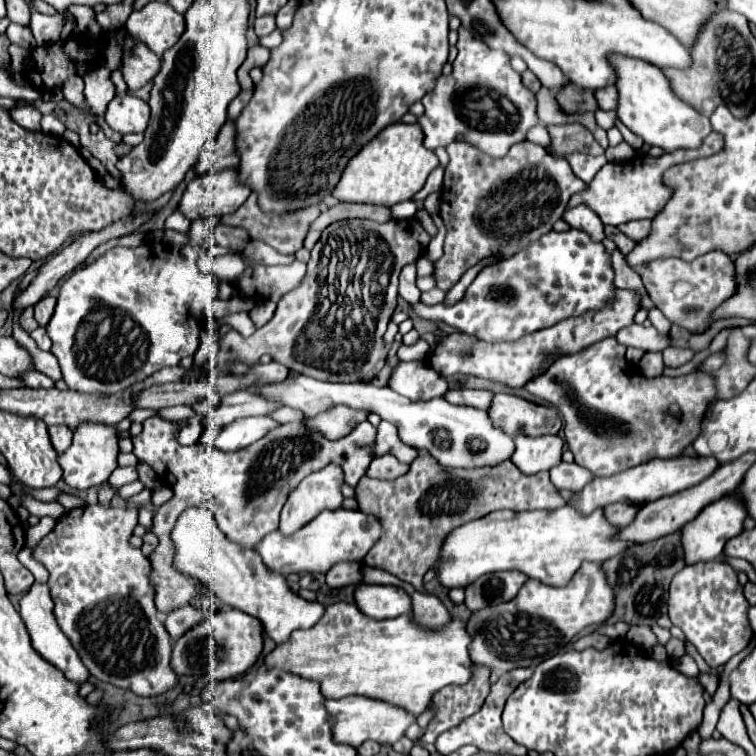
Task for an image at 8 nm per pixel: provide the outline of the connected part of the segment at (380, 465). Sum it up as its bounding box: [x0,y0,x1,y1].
[366,455,408,479]

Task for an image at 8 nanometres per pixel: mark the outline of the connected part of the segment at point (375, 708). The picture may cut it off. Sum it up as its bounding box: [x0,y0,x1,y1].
[326,695,416,747]

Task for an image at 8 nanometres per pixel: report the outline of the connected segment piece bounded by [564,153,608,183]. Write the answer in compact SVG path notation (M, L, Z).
M578 153L566 155L564 159L570 163L574 175L580 177L584 183L590 183L594 179L594 175L602 169L602 165L608 161L604 155L592 157L592 155L578 155Z

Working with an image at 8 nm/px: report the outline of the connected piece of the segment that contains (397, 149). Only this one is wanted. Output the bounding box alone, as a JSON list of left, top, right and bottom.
[332,123,438,207]

